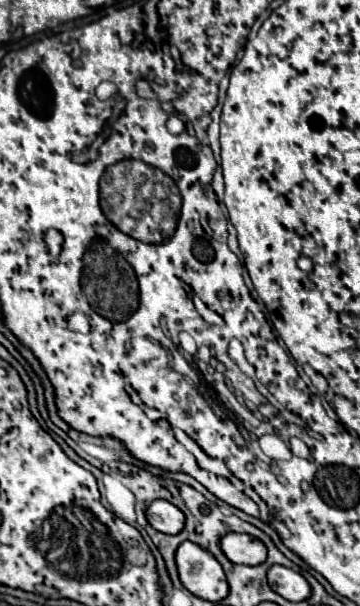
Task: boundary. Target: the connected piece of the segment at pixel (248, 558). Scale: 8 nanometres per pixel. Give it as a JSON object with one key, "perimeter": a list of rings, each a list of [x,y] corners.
{"perimeter":[[[229,532],[223,536],[221,546],[223,546],[223,552],[227,554],[227,558],[235,564],[257,566],[257,564],[263,564],[267,560],[265,544],[249,534]]]}

